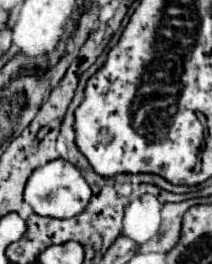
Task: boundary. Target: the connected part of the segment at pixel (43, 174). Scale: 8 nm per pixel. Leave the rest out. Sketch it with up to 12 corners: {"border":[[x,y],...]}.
{"border":[[55,159],[33,171],[23,199],[37,215],[75,217],[91,187]]}

